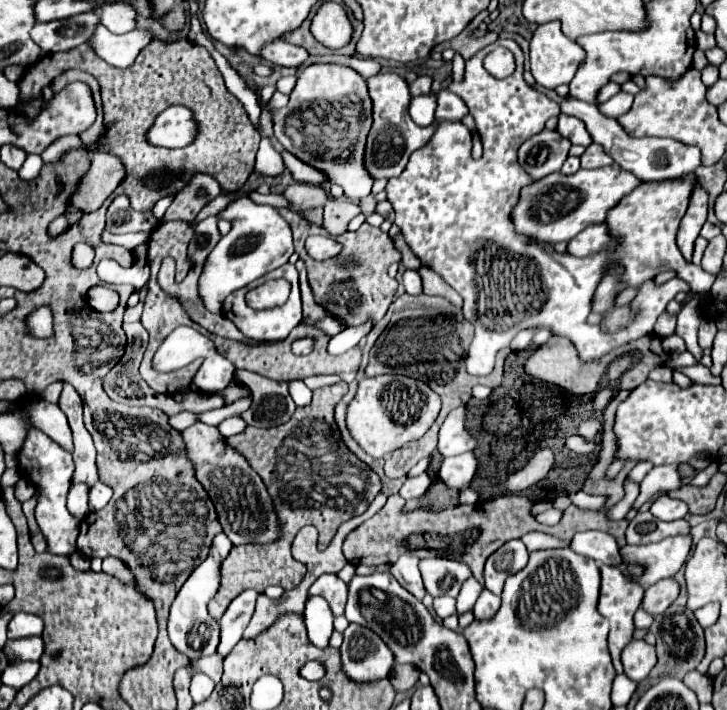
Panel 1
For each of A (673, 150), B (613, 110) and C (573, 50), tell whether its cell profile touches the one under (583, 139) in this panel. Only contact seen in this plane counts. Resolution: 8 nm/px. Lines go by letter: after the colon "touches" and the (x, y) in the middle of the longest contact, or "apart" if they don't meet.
A: touches (580, 120)
B: apart
C: apart

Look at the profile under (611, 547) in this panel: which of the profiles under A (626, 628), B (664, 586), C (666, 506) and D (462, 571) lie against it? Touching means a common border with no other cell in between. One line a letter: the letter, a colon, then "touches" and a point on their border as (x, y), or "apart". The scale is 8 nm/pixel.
A: touches (609, 564)
B: apart
C: apart
D: apart

